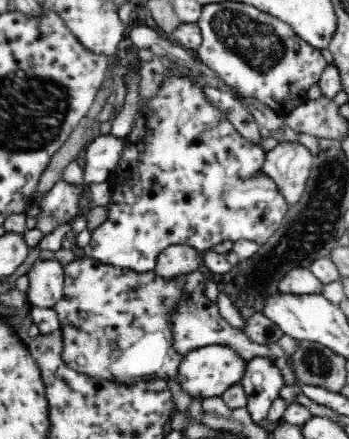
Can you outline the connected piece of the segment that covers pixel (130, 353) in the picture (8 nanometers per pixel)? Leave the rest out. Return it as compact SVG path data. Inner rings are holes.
M83 257L72 260L63 267L64 288L62 299L54 308L62 332L62 360L68 367L90 377L100 377L112 383L134 385L139 380L178 381L179 367L186 353L174 348L174 332L170 328L170 319L176 313L176 307L185 297L204 293L210 275L203 269L178 275L174 279L163 279L156 270L136 272L122 267L104 265L95 259ZM115 339L117 348L108 348L108 341Z

